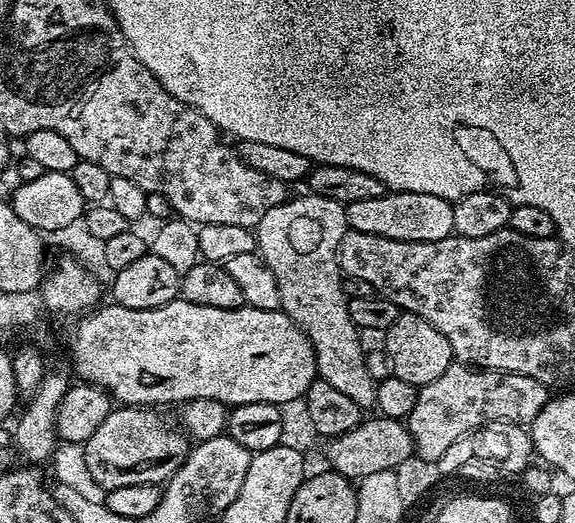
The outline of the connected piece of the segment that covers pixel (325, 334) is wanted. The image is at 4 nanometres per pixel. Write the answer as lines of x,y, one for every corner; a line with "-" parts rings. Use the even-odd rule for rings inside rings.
303,192
303,197
291,196
284,203
264,211
260,223
256,226
256,249
262,258
272,267
272,275
276,275
276,287
280,287
280,303
282,312
304,331
304,335
312,343
314,358
318,368
318,377
332,383
348,399
353,399
362,410
366,411
374,405
378,386
368,373
366,366
367,350
362,349
360,331
352,323
350,302
346,296
344,274
338,266
338,248
340,239
344,239
346,230
346,206
336,199
328,199
324,195

